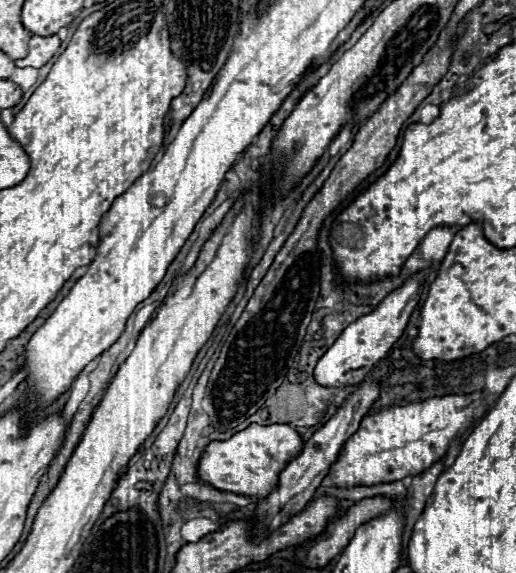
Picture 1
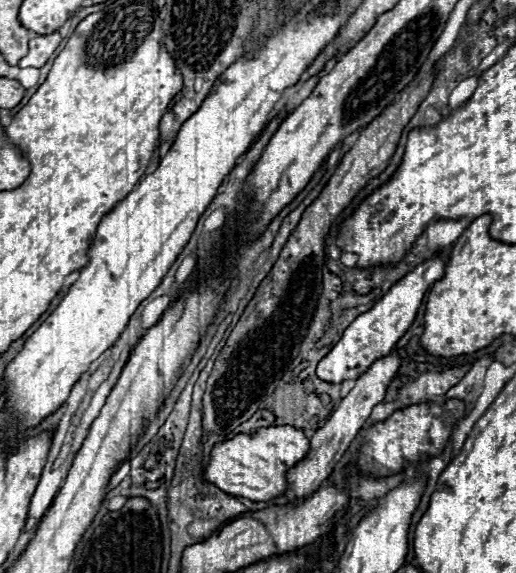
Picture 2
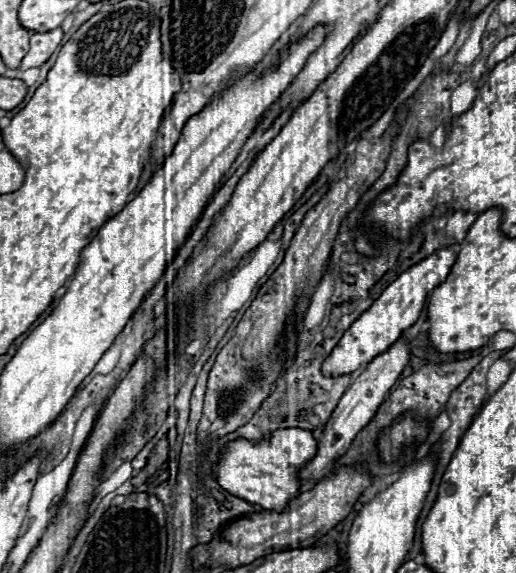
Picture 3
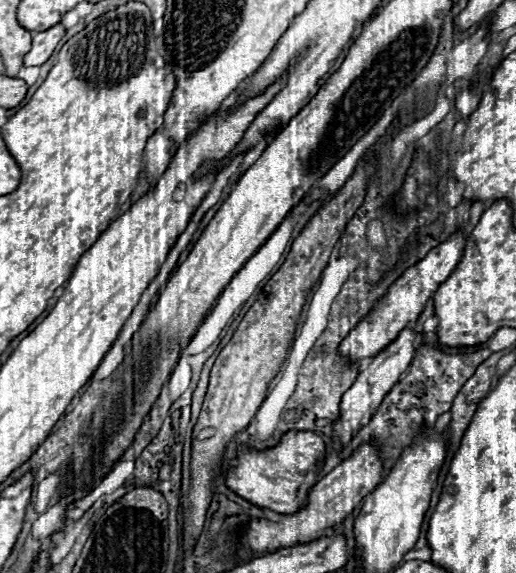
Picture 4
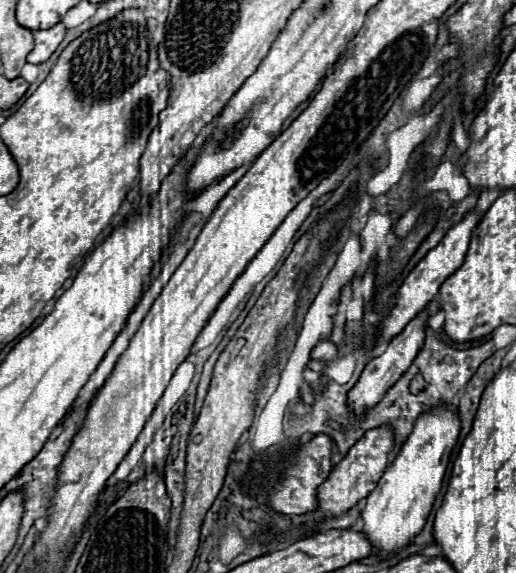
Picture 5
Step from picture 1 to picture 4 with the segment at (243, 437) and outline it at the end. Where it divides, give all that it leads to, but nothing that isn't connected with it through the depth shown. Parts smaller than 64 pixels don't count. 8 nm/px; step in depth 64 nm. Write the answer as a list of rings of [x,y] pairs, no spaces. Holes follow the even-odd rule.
[[[286,432],[278,446],[264,452],[258,450],[238,450],[238,466],[226,476],[226,486],[238,496],[252,504],[270,508],[280,514],[294,514],[306,506],[312,486],[320,480],[322,466],[318,466],[326,456],[324,438],[314,432]]]

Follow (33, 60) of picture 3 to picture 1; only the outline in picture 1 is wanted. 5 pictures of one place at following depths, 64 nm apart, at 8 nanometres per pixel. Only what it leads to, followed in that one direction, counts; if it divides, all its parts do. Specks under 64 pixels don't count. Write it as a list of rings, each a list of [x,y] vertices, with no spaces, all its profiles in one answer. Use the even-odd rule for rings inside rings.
[[[56,34],[54,36],[32,36],[28,56],[16,60],[16,66],[18,68],[26,68],[26,66],[42,68],[54,56],[58,46],[60,46],[60,38]]]

